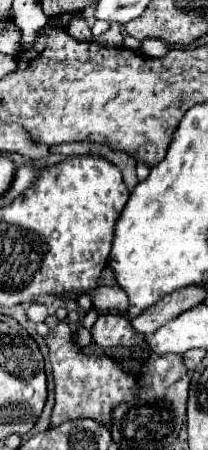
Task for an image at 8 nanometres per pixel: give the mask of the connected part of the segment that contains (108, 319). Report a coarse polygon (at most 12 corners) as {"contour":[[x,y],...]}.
{"contour":[[101,314],[91,328],[101,348],[143,342],[121,314]]}

